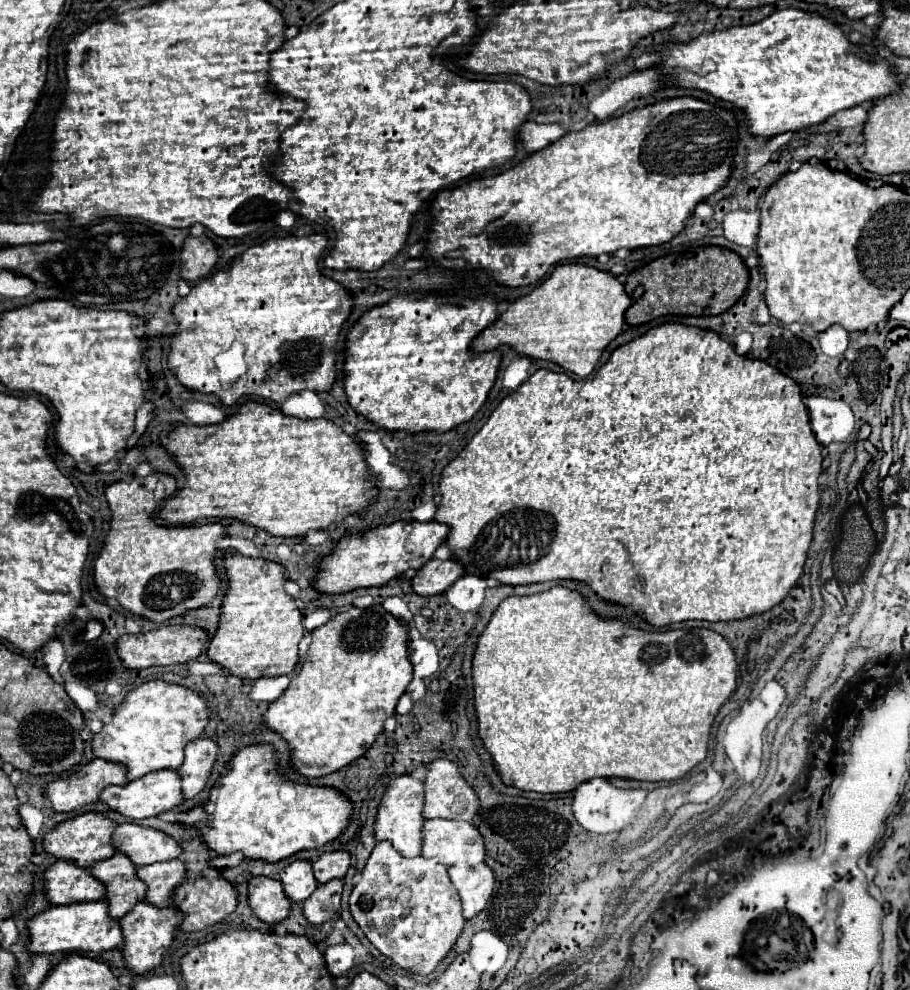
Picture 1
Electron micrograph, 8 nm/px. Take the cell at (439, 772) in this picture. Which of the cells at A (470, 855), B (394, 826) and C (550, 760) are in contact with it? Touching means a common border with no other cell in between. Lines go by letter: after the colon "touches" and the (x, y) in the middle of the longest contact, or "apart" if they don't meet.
A: touches (449, 819)
B: touches (424, 799)
C: apart

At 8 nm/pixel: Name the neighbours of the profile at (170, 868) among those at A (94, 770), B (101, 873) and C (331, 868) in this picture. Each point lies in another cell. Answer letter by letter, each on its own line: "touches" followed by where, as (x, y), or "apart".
A: apart
B: touches (144, 882)
C: apart

